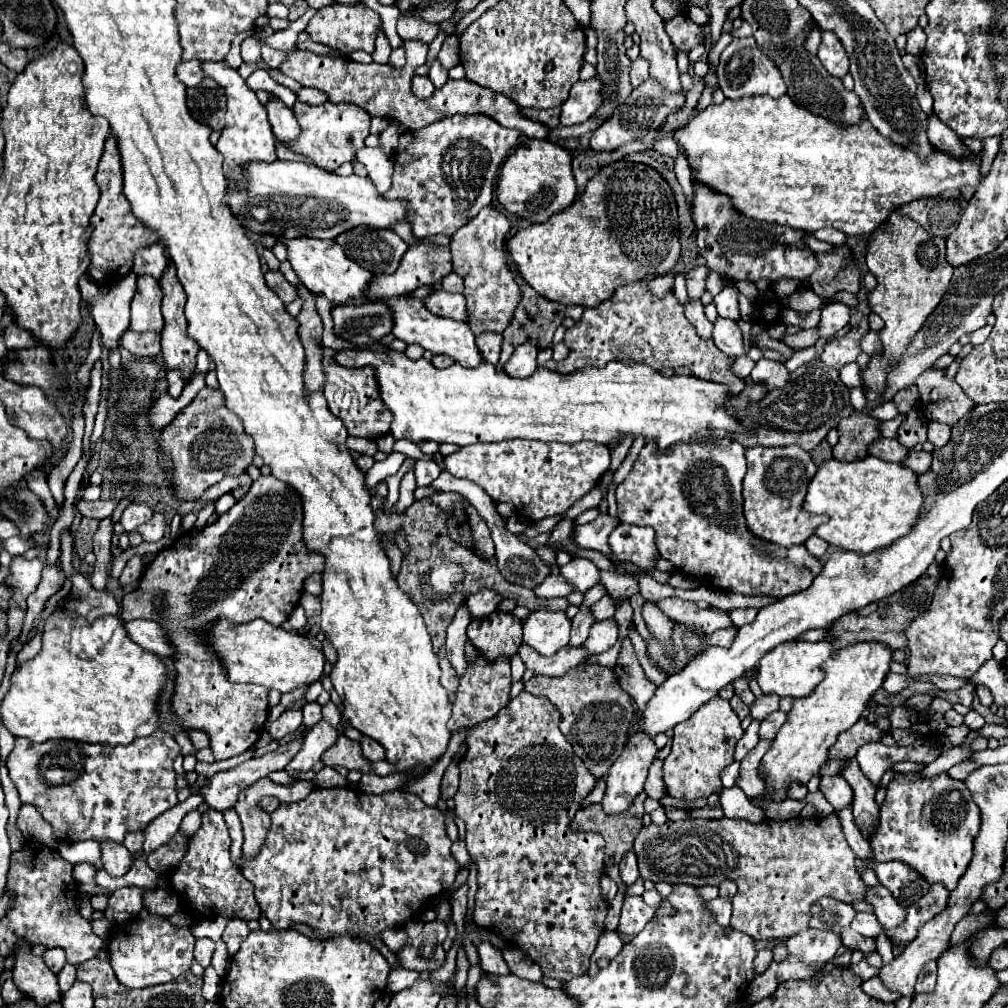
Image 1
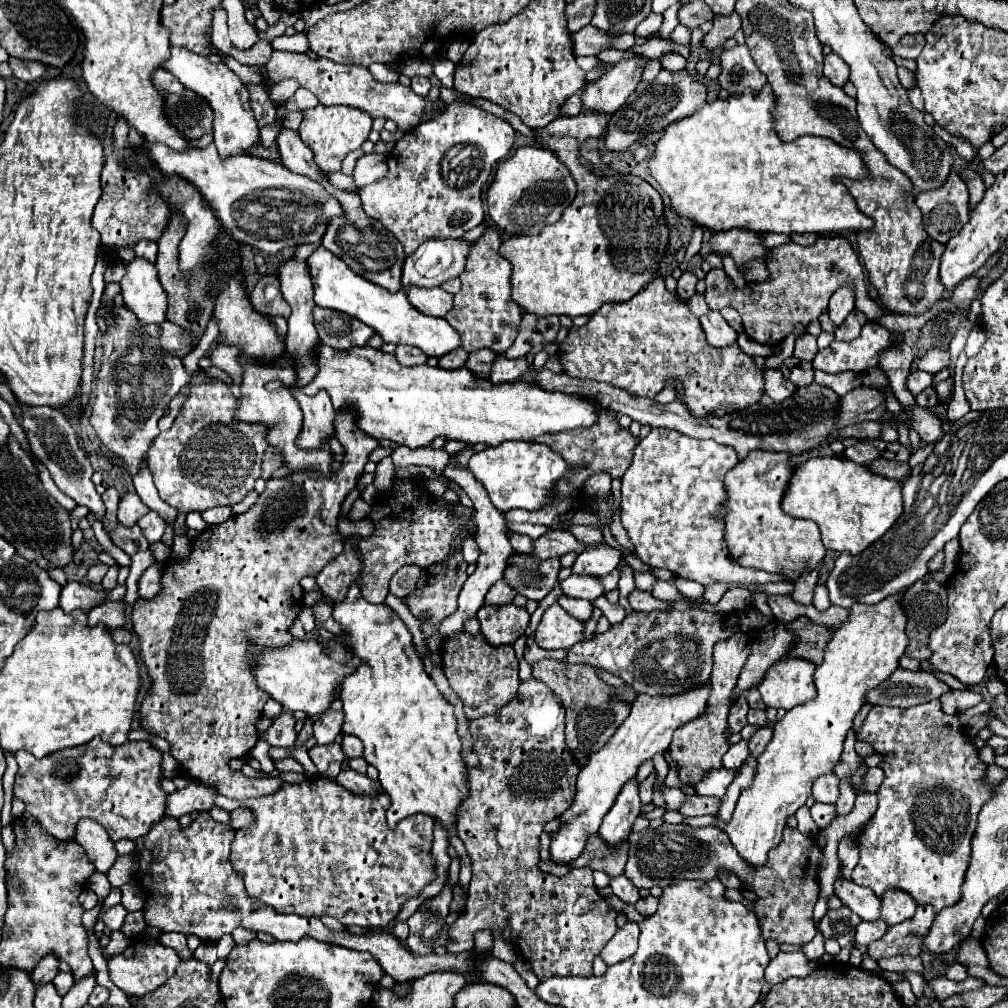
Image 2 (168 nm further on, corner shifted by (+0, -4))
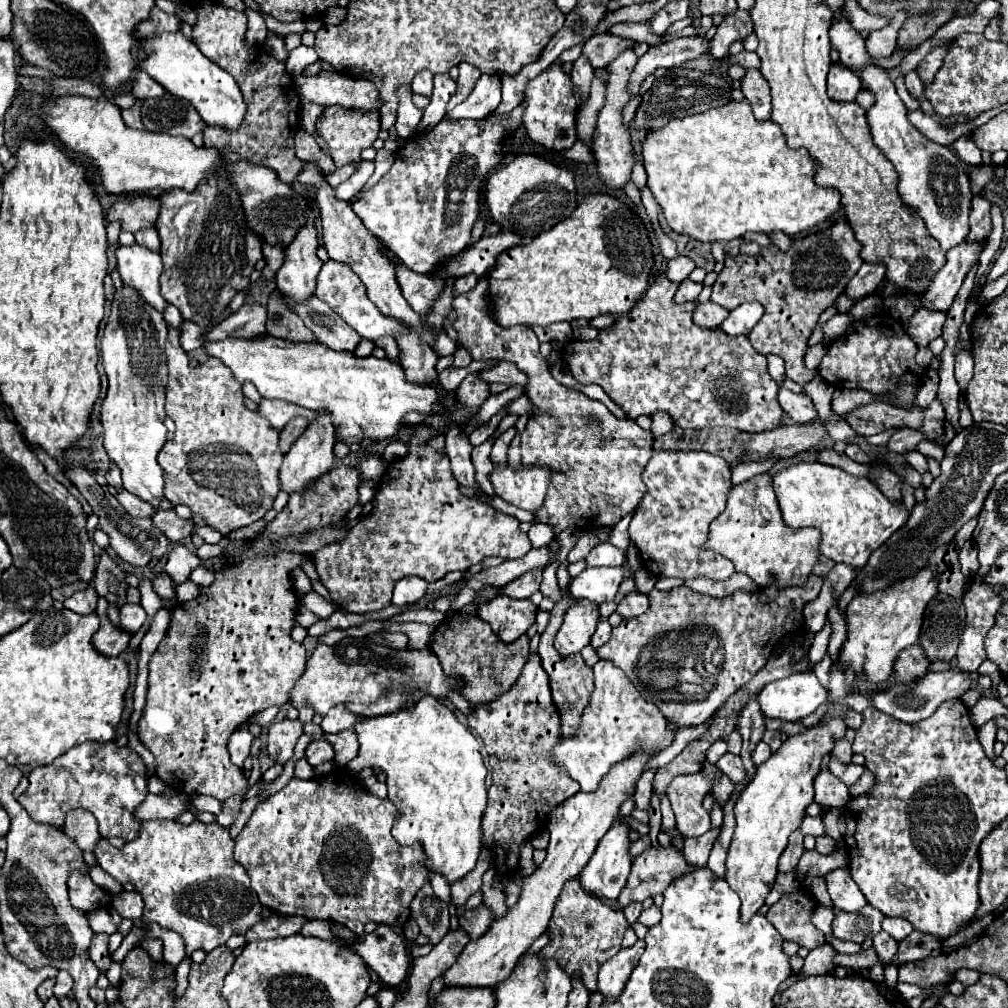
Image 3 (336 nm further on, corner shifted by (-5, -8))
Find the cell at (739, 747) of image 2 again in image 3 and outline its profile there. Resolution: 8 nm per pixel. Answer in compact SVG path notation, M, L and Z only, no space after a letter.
M724 754L724 756L716 762L716 766L718 766L732 782L736 782L736 784L744 780L744 766L742 766L740 756L736 756L736 754Z

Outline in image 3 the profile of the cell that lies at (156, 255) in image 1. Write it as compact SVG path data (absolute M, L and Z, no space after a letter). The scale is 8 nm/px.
M148 228L148 230L142 230L136 234L136 244L148 248L150 252L160 252L160 238L158 238L158 232L156 228Z

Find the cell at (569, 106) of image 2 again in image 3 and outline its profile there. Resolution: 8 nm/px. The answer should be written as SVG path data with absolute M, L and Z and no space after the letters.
M580 56L580 58L574 62L574 68L572 68L572 82L574 82L574 86L578 88L578 96L580 96L582 102L590 98L592 78L594 78L594 70L592 70L590 62L588 62L584 56Z

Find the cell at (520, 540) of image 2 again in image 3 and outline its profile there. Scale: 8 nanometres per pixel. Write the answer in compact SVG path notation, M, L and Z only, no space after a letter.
M414 428L408 454L392 462L382 476L372 512L342 542L318 550L316 572L330 598L342 610L344 606L362 606L346 612L366 614L390 606L392 588L404 576L420 576L426 582L434 582L448 572L466 572L482 558L520 558L532 548L514 516L480 504L476 498L466 498L458 490L444 452L420 446L432 436L436 436L434 428Z

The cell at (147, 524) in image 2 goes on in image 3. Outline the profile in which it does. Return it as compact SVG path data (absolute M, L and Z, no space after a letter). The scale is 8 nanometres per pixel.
M174 510L156 512L156 514L152 516L152 522L154 522L154 526L156 526L172 544L180 542L182 538L190 536L190 532L192 532L192 522L186 522L186 520L178 518Z

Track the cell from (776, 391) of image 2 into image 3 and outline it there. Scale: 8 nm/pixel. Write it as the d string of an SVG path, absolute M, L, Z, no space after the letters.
M780 388L778 402L780 402L782 410L796 422L806 422L806 420L812 420L814 416L818 416L814 402L806 394L796 394L786 388Z

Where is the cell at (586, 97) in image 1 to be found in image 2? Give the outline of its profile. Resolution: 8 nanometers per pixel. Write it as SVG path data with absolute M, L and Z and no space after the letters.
M647 56L619 60L599 80L587 84L587 90L583 92L583 108L613 114L617 108L623 106L627 96L641 82L641 74L647 62L649 62Z

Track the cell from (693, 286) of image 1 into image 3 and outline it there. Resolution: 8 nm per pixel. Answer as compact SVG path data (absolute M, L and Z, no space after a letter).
M686 278L686 280L680 284L674 300L676 300L676 302L696 302L696 298L698 298L698 294L700 294L702 288L704 288L702 284L696 284L696 282L692 282L692 280Z

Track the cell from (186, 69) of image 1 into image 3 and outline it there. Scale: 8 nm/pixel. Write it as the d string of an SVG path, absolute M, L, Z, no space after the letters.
M138 72L138 76L134 76L134 84L132 84L132 94L140 100L146 98L160 98L166 94L166 88L162 84L158 84L150 74L146 72Z

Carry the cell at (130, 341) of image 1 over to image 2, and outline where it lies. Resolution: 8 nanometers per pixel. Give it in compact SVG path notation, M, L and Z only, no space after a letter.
M167 320L161 324L161 346L173 356L187 356L193 350L193 340L195 338L191 338L185 328L177 328L177 324L171 324Z

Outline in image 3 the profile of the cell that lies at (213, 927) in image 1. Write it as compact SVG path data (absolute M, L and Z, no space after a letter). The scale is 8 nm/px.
M191 958L183 959L175 970L175 978L177 981L177 986L175 992L177 996L183 996L184 992L188 986L188 974L190 971L192 960Z

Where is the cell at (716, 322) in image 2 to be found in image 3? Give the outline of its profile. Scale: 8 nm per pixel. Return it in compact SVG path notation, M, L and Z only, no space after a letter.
M706 302L706 304L696 304L694 310L694 324L698 324L700 328L718 328L728 316L728 310L724 310L722 306L716 306L714 302Z

